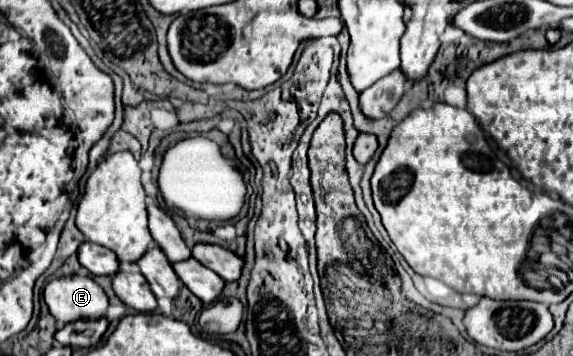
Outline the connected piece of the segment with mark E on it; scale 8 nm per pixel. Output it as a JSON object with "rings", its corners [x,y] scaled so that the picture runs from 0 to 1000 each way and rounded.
{"rings":[[[117,772],[92,784],[75,817],[86,879],[103,907],[138,896],[176,896],[187,879],[190,840],[180,806],[159,772]]]}

